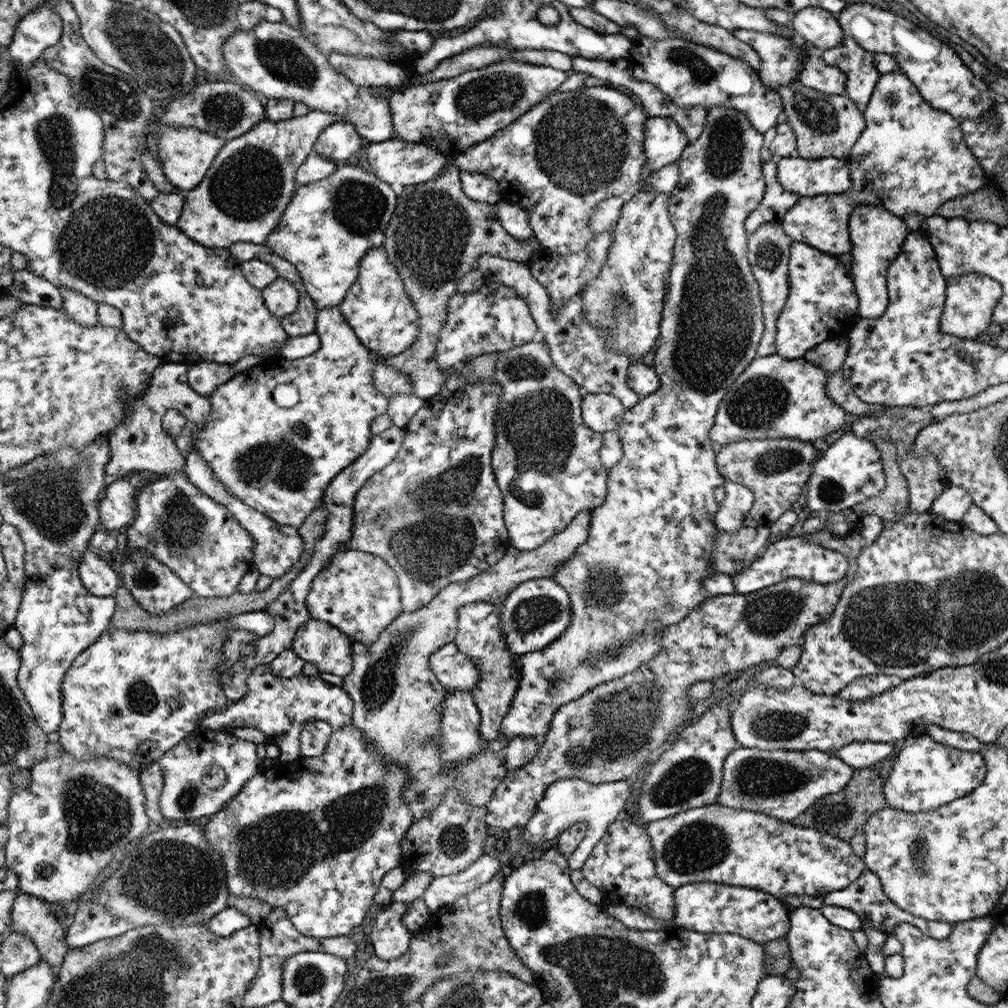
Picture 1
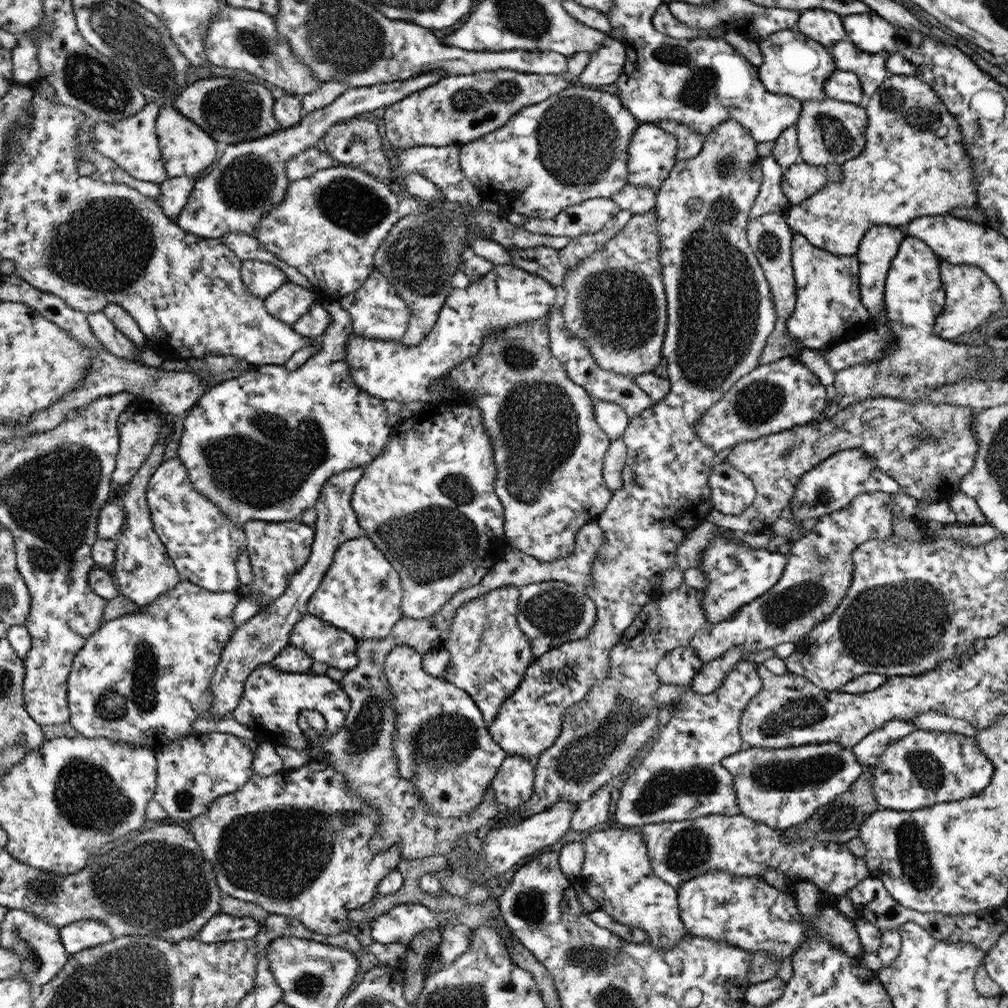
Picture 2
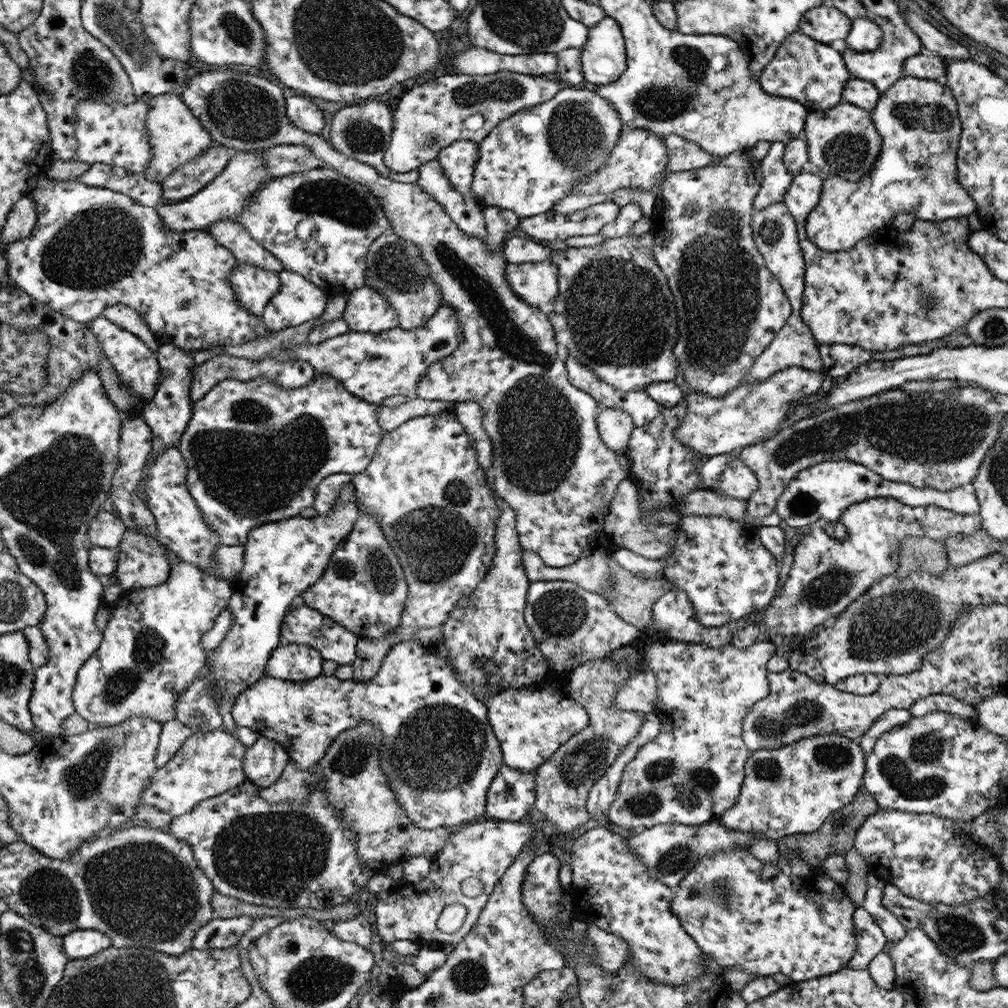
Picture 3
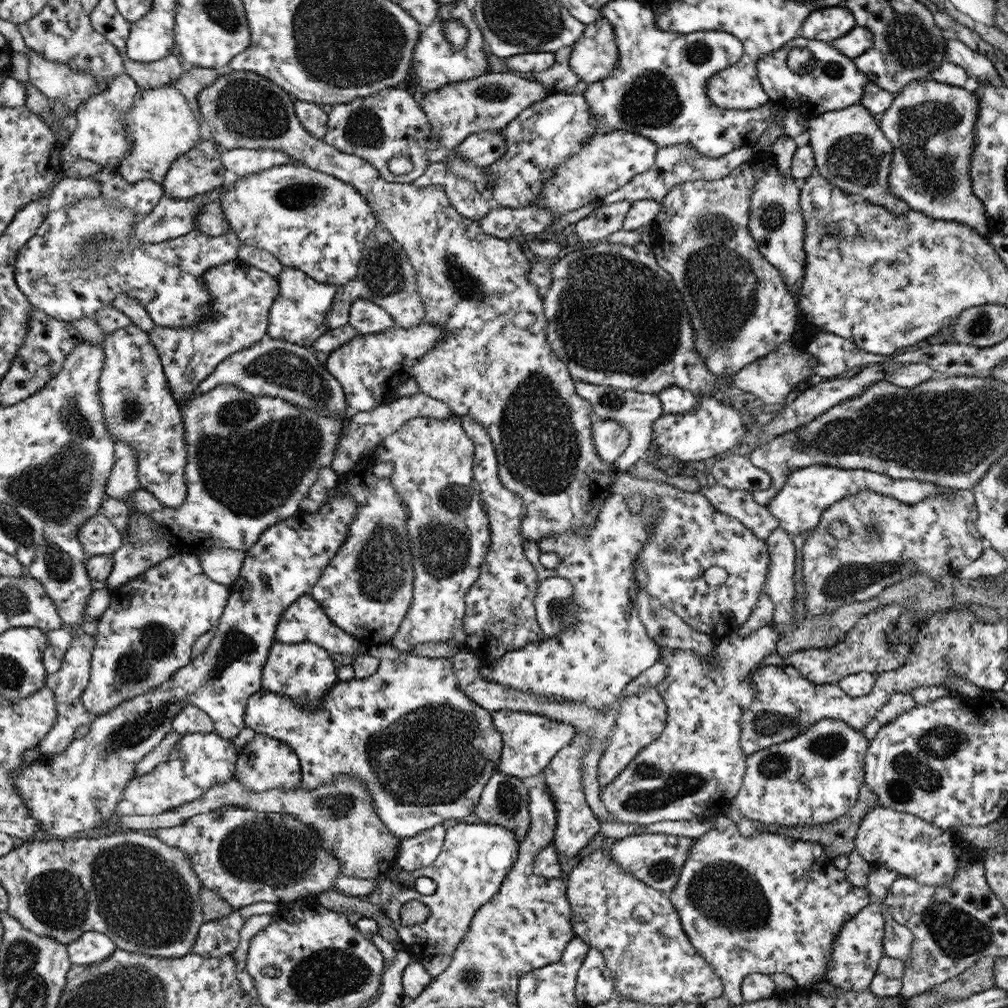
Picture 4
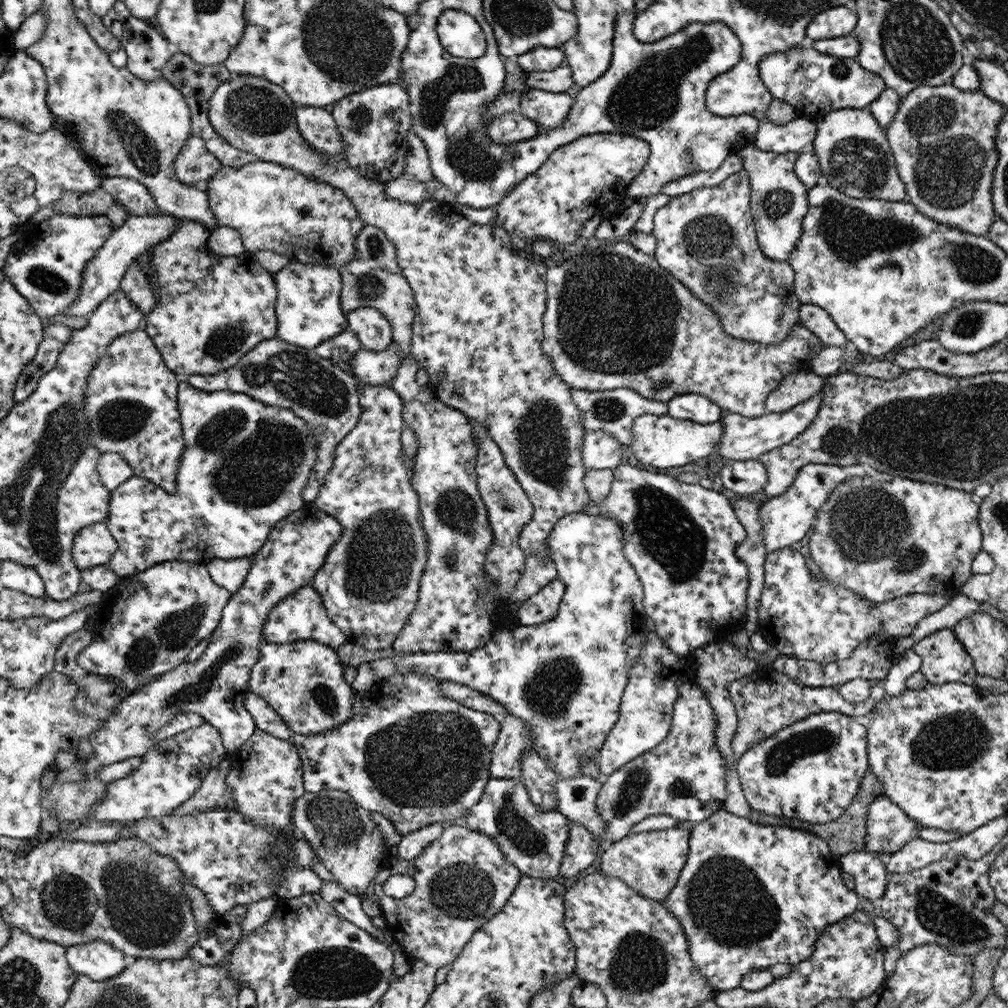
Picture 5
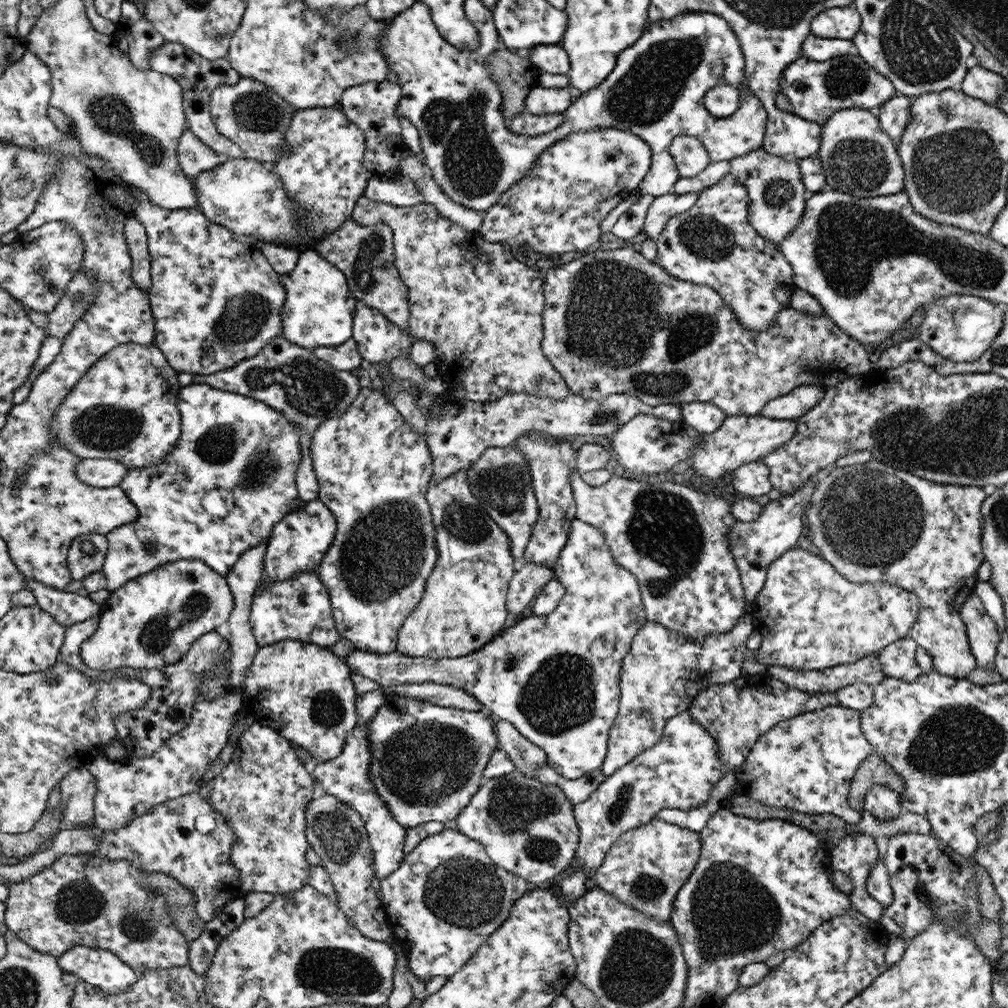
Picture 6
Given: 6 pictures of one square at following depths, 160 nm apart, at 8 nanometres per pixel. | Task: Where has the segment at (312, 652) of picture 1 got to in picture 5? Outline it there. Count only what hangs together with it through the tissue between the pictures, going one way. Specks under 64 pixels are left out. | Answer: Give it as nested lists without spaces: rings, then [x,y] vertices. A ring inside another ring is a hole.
[[[310,584],[299,588],[293,595],[286,596],[271,608],[262,628],[262,643],[286,644],[303,640],[317,641],[319,644],[329,645],[333,650],[346,643],[345,634],[326,616],[322,597]]]

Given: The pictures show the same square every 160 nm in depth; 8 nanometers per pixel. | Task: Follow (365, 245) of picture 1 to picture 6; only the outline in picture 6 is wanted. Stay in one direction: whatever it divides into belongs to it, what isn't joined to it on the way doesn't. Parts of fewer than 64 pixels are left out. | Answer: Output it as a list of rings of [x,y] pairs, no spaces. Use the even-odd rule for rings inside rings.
[[[226,158],[218,167],[211,168],[193,178],[195,193],[197,194],[198,209],[207,216],[207,219],[215,224],[223,225],[235,235],[257,236],[260,241],[281,245],[279,239],[296,238],[302,228],[295,213],[295,204],[287,197],[286,189],[282,187],[279,179],[266,164],[247,158]]]

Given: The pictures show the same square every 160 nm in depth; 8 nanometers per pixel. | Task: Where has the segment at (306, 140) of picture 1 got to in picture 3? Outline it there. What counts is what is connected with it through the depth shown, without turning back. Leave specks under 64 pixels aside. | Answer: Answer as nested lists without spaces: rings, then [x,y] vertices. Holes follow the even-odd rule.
[[[237,151],[229,160],[225,170],[211,183],[207,183],[199,192],[188,199],[172,204],[159,204],[156,212],[162,217],[162,223],[175,232],[190,230],[206,231],[210,224],[218,220],[237,221],[243,209],[249,205],[251,197],[257,193],[262,184],[271,179],[263,164],[259,151]]]

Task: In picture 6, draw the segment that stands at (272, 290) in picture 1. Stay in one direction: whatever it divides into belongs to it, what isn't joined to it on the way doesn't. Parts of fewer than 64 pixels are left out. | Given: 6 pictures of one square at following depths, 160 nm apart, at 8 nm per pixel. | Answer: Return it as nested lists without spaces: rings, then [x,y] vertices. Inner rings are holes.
[[[303,250],[293,270],[280,278],[286,289],[281,318],[283,337],[309,349],[343,344],[351,338],[358,302],[350,292],[346,276],[341,270],[319,256],[315,250]]]

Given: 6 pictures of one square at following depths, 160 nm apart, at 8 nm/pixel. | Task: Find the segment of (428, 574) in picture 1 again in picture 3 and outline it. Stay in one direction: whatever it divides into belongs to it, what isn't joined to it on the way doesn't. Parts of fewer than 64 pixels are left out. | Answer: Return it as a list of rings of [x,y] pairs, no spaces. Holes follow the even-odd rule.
[[[452,411],[433,414],[433,416],[410,418],[398,425],[397,428],[390,430],[390,432],[385,432],[382,435],[382,440],[378,444],[377,450],[374,452],[373,458],[370,459],[369,466],[365,470],[352,475],[350,483],[354,484],[359,512],[367,512],[377,517],[378,524],[381,525],[382,532],[385,533],[389,547],[393,549],[401,563],[402,572],[407,572],[407,580],[411,580],[411,596],[406,597],[407,612],[402,612],[402,621],[398,625],[402,633],[398,642],[400,640],[407,642],[407,640],[414,639],[415,632],[419,632],[421,628],[434,628],[437,630],[441,627],[450,618],[450,612],[453,612],[454,608],[457,607],[458,600],[469,596],[470,592],[478,586],[482,578],[486,575],[486,572],[490,570],[490,564],[495,552],[495,525],[500,510],[491,494],[488,477],[484,475],[483,470],[479,466],[472,438],[466,432],[466,429],[463,428],[458,418],[454,417]]]

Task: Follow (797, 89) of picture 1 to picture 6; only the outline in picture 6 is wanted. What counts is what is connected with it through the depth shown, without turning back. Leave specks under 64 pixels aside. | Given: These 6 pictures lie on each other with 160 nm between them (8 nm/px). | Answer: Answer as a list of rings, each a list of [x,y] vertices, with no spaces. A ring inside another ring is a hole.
[[[846,108],[836,110],[821,125],[817,158],[826,188],[855,198],[895,195],[903,191],[903,168],[891,142],[878,125],[875,112]]]

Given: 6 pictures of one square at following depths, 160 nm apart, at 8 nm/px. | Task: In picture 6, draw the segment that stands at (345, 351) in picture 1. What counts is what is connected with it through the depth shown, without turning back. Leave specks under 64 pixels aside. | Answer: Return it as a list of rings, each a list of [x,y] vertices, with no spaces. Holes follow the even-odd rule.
[[[194,383],[181,388],[178,392],[177,402],[178,412],[181,414],[181,434],[178,442],[174,444],[173,450],[166,458],[154,466],[131,468],[128,473],[122,478],[122,482],[118,487],[126,493],[131,504],[138,509],[138,515],[130,522],[122,524],[114,528],[113,531],[104,534],[109,541],[109,546],[106,548],[106,556],[103,561],[100,571],[106,577],[106,588],[109,592],[113,592],[116,588],[122,587],[123,583],[129,582],[136,576],[145,575],[149,572],[155,572],[155,569],[162,566],[163,563],[175,562],[176,560],[201,560],[203,564],[209,565],[215,572],[220,575],[231,572],[235,562],[242,556],[248,548],[253,548],[256,544],[261,544],[270,536],[270,532],[274,528],[274,524],[282,519],[282,516],[291,510],[290,503],[298,498],[297,485],[295,484],[295,475],[297,474],[299,463],[301,462],[302,453],[301,445],[299,444],[298,428],[290,421],[283,417],[279,412],[270,408],[270,405],[263,404],[258,400],[248,396],[241,396],[239,393],[220,391],[216,388],[211,388],[203,383]],[[210,490],[226,490],[233,498],[233,508],[227,512],[224,517],[213,516],[210,512],[203,510],[201,499],[204,494]],[[145,544],[153,544],[155,549],[149,551]]]

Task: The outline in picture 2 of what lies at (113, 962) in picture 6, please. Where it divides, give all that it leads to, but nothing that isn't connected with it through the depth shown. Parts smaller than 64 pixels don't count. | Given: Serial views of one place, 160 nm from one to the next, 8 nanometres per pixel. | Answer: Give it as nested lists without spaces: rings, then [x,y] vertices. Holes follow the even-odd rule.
[[[81,919],[58,929],[67,954],[97,947],[113,938],[111,929],[98,920]]]

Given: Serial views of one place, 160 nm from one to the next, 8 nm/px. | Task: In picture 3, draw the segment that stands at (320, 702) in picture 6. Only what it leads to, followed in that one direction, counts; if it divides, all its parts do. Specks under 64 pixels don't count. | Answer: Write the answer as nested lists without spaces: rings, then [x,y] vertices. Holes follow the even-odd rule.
[[[305,644],[276,647],[267,659],[265,674],[279,680],[306,683],[321,676],[322,654]]]

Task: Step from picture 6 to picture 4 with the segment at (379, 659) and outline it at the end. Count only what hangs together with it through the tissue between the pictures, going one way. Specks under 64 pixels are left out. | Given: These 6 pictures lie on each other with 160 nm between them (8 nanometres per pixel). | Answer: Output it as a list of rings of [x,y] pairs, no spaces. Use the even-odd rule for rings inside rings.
[[[611,494],[601,505],[596,520],[588,526],[578,526],[568,532],[551,534],[542,538],[535,545],[540,552],[557,553],[560,563],[556,566],[556,575],[566,578],[574,585],[574,601],[578,605],[577,617],[573,625],[567,625],[562,632],[551,637],[542,638],[537,643],[530,643],[524,648],[503,654],[500,659],[478,660],[481,676],[501,686],[509,686],[513,690],[521,690],[534,695],[552,696],[562,701],[575,701],[595,707],[598,711],[608,709],[617,703],[631,680],[635,680],[646,668],[653,666],[659,654],[659,647],[646,633],[638,617],[636,594],[639,588],[633,578],[632,562],[638,556],[647,540],[647,528],[658,521],[660,504],[655,499],[644,502],[640,513],[631,514],[620,494]]]

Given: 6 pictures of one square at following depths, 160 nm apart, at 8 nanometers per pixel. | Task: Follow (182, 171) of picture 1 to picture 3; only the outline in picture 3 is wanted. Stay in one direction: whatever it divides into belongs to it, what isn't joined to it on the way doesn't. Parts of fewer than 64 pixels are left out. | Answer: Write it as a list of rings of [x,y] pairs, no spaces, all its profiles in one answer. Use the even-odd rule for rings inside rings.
[[[166,92],[154,96],[148,105],[148,113],[145,119],[147,132],[147,144],[151,150],[151,159],[145,171],[141,173],[145,179],[157,181],[163,184],[165,180],[175,171],[175,168],[182,167],[195,157],[203,155],[209,149],[212,138],[203,128],[202,123],[187,108],[186,103],[177,93]]]

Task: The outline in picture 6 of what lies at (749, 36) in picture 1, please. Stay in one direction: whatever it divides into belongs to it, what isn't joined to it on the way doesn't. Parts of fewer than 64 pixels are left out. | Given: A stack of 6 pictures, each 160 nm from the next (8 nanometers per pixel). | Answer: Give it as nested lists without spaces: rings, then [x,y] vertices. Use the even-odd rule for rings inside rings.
[[[848,53],[821,62],[799,56],[783,68],[779,85],[781,94],[791,104],[793,113],[803,120],[820,125],[839,109],[854,108],[875,112],[878,106],[897,94],[887,78],[867,66],[860,56]]]

